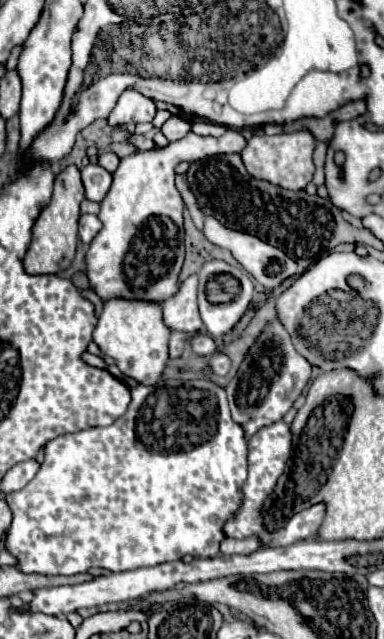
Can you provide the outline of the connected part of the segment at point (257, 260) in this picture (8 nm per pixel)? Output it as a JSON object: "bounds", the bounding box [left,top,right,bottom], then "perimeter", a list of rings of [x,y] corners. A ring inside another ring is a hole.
{"bounds":[203,217,297,289],"perimeter":[[[205,217],[205,231],[203,233],[205,233],[205,237],[211,243],[215,243],[215,245],[227,249],[227,251],[231,251],[231,255],[237,259],[237,263],[247,273],[251,273],[263,287],[277,289],[285,279],[293,277],[297,273],[297,263],[293,259],[289,259],[281,249],[271,247],[269,243],[265,243],[259,237],[253,237],[249,233],[241,233],[241,231],[235,231],[235,229],[227,229],[215,217]]]}

